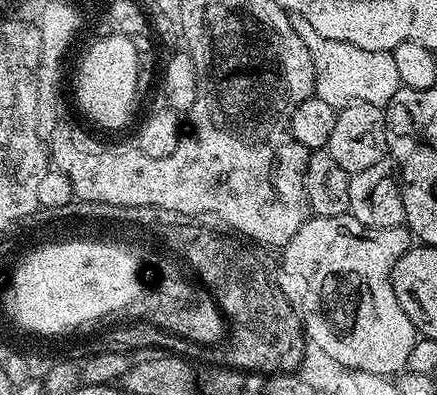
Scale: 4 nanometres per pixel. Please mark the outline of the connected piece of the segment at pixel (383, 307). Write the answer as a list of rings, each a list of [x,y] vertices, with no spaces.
[[[313,215],[306,219],[303,229],[299,229],[299,233],[295,233],[295,237],[291,237],[291,241],[283,248],[285,255],[281,259],[281,263],[285,266],[285,271],[293,279],[301,282],[301,307],[299,303],[299,314],[303,324],[303,330],[308,341],[314,342],[323,349],[328,356],[333,357],[341,366],[349,368],[351,372],[362,371],[363,373],[373,373],[383,376],[393,377],[398,373],[406,370],[409,358],[411,357],[411,349],[417,344],[419,332],[413,326],[413,321],[407,317],[407,313],[403,313],[403,305],[399,305],[399,301],[395,297],[395,289],[393,288],[393,266],[395,261],[399,261],[399,257],[403,257],[403,253],[407,253],[411,246],[411,236],[409,228],[402,225],[399,227],[388,227],[387,229],[375,229],[363,225],[363,221],[355,221],[353,215],[340,215],[339,217],[323,217],[322,215]]]

